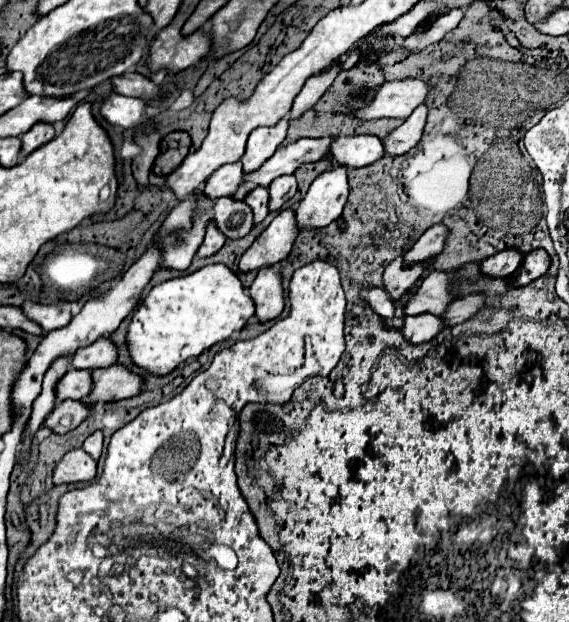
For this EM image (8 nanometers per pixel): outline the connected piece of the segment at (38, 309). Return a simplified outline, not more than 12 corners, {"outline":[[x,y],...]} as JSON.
{"outline":[[26,300],[22,312],[44,332],[70,322],[70,304]]}

